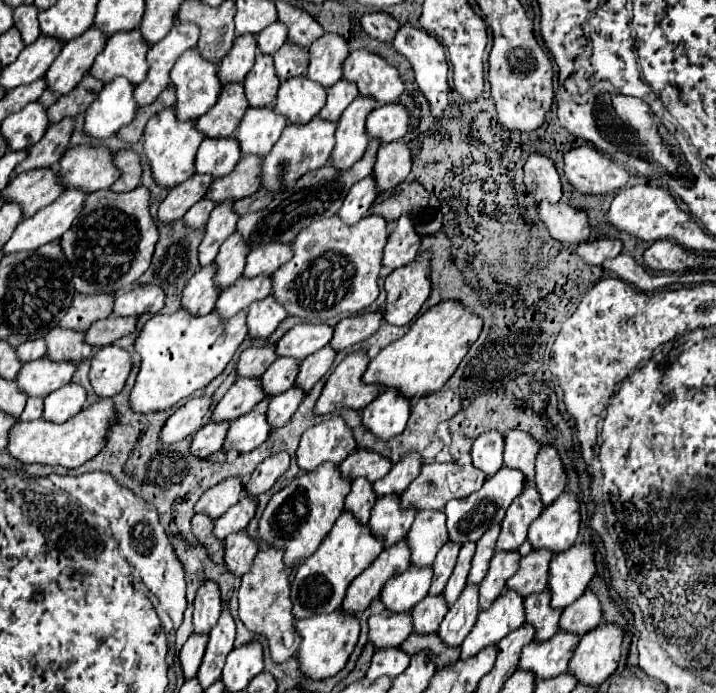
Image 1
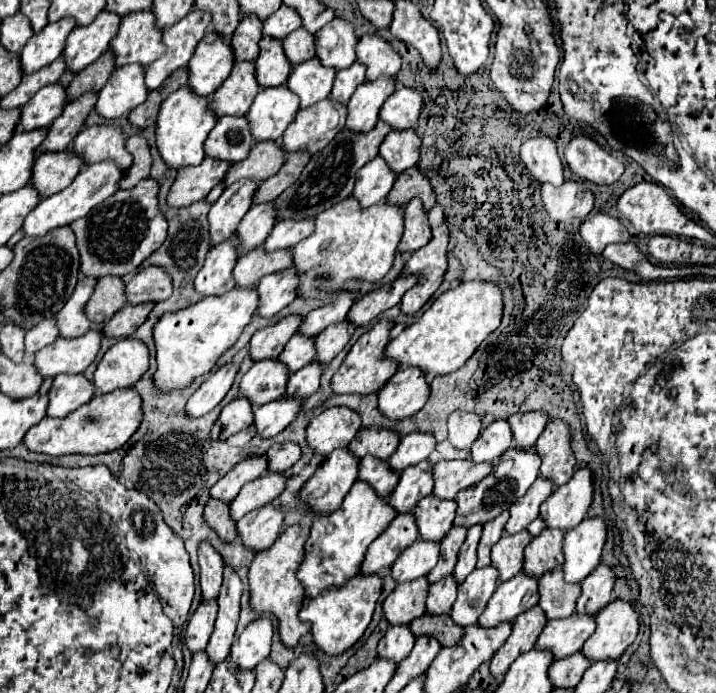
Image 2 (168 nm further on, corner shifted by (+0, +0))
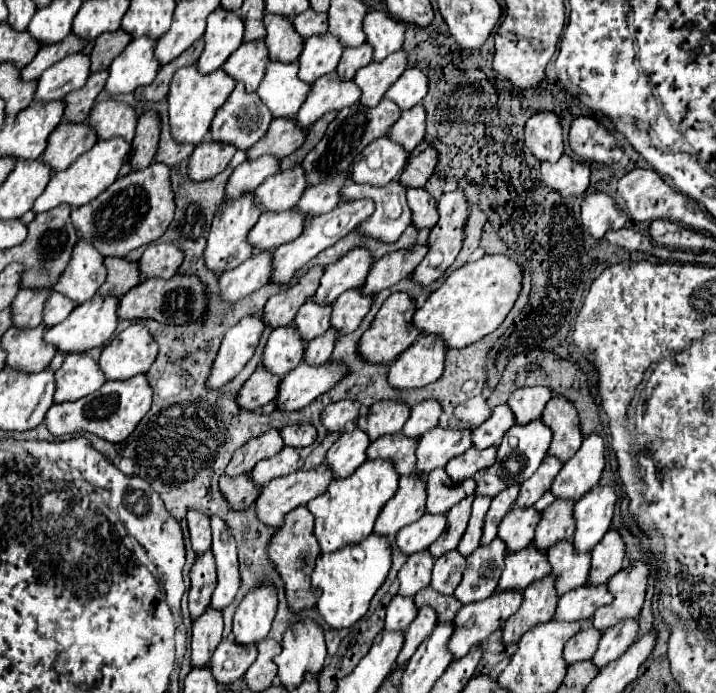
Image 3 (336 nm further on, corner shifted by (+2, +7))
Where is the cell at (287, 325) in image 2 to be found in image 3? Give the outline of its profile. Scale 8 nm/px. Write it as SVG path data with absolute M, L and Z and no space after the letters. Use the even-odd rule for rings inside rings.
M312 267L304 277L300 277L298 285L282 289L280 293L272 295L264 305L264 313L262 313L262 319L266 321L266 325L272 329L292 325L298 309L306 303L306 299L314 297L320 285L322 273L324 273L322 267Z

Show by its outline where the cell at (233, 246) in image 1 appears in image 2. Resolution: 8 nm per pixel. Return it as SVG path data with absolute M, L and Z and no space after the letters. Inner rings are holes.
M274 200L270 202L262 202L262 204L254 204L248 214L242 218L236 234L240 238L240 250L238 256L242 256L244 252L252 250L254 246L262 244L272 228L276 224L276 206Z

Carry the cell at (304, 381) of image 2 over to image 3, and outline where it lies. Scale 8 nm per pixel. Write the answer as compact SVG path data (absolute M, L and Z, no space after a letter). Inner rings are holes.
M328 329L326 333L322 333L320 337L312 339L308 345L306 345L306 353L304 353L304 363L308 365L322 365L330 359L330 353L334 349L334 343L336 343L338 335L334 329Z

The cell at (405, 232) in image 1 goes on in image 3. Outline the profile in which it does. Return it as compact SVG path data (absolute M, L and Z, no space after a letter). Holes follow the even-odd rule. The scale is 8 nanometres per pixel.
M408 189L408 207L412 209L412 225L422 229L432 229L438 223L436 201L426 189Z

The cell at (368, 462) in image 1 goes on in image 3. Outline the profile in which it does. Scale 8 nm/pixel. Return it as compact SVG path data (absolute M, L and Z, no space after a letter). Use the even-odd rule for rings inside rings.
M378 401L370 407L366 417L358 417L356 427L362 429L370 437L370 441L376 441L382 435L392 435L402 431L408 417L410 409L404 403Z

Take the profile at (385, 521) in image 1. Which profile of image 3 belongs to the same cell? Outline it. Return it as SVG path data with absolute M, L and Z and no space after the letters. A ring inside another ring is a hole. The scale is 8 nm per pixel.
M442 427L432 429L430 433L420 437L418 449L416 449L416 473L428 475L432 469L444 467L452 457L462 455L466 449L472 447L470 433L458 433L448 431Z

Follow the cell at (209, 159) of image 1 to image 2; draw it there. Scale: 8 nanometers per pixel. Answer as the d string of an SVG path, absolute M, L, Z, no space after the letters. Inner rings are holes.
M222 116L210 132L204 150L206 156L240 162L250 154L254 138L250 134L250 122L246 116Z

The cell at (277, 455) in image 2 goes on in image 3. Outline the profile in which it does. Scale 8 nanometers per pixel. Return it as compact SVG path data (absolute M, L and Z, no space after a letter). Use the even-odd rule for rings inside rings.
M302 423L302 425L288 425L280 431L282 439L284 439L284 445L288 447L294 447L294 449L302 449L302 447L308 447L314 443L316 439L316 429L308 423Z

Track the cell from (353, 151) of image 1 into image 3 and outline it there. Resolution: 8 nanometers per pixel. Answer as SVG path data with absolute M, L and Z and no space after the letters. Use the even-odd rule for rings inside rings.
M398 51L380 63L372 61L366 67L362 67L354 77L354 83L362 91L360 103L364 107L376 107L382 101L388 87L404 73L404 69L406 69L404 51Z

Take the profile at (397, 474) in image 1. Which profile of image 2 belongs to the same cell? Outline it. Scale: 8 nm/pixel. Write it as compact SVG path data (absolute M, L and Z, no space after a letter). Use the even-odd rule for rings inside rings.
M410 432L408 436L402 438L402 442L398 444L396 452L390 456L390 464L396 470L404 470L412 464L418 464L422 460L428 460L434 452L436 446L436 438L432 436L432 432Z

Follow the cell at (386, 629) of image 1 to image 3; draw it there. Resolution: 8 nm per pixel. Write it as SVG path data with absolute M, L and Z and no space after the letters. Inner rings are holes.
M420 551L408 557L408 561L398 571L398 595L402 597L414 597L418 591L426 589L430 585L430 573L432 573L432 555L428 551Z

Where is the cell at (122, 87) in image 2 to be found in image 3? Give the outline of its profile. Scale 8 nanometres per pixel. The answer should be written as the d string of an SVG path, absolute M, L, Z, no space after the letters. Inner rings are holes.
M150 37L132 39L126 49L112 61L104 89L110 95L134 93L138 87L150 85L160 69L154 59L156 41Z

